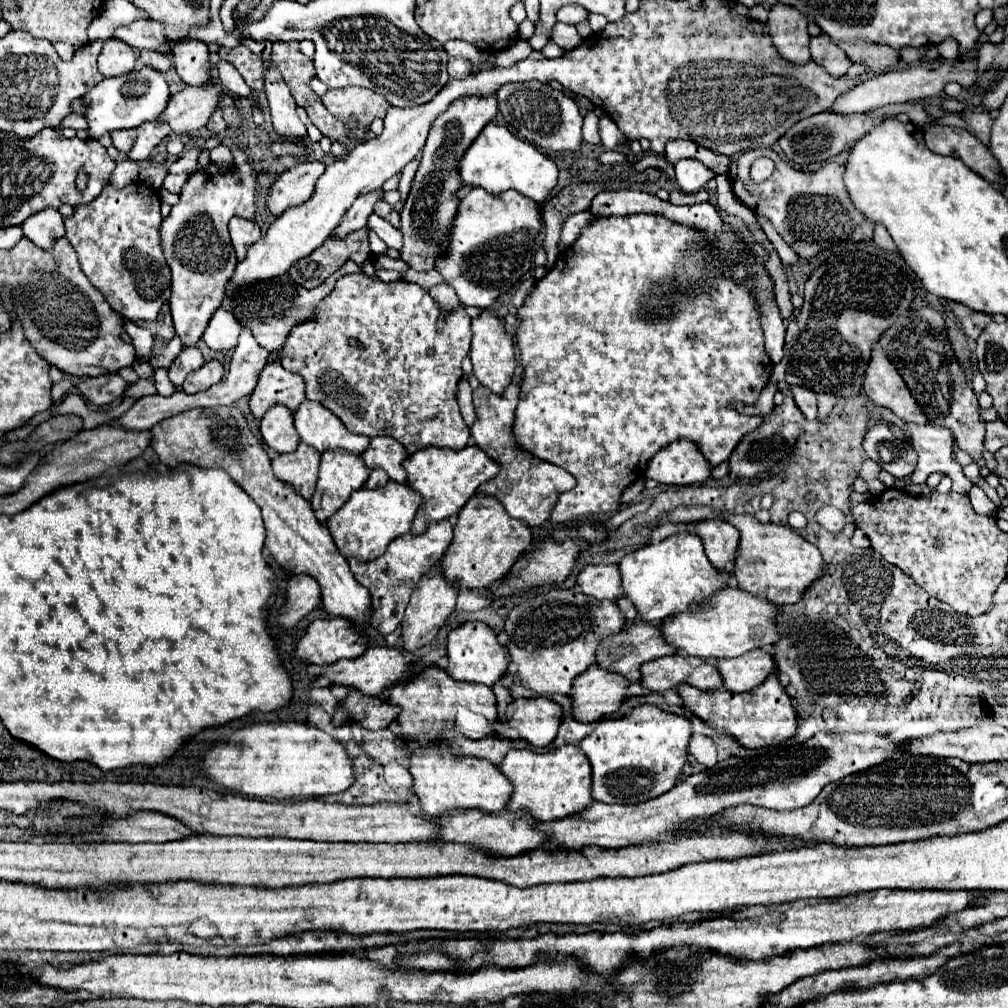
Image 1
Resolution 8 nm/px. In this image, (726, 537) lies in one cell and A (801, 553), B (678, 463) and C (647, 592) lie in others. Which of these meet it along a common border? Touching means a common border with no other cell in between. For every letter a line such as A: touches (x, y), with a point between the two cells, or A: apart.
A: touches (730, 524)
B: apart
C: touches (704, 552)

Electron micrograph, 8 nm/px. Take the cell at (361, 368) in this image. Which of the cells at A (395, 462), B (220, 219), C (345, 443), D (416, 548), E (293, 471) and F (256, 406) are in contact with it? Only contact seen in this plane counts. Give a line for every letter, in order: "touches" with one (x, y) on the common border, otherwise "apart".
A: touches (392, 438)
B: apart
C: touches (338, 418)
D: apart
E: apart
F: touches (297, 373)

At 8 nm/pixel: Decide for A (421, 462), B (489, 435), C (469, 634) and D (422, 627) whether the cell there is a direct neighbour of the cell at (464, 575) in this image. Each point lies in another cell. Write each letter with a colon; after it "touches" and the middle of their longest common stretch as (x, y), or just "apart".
A: touches (466, 502)
B: touches (504, 509)
C: apart
D: touches (446, 579)

